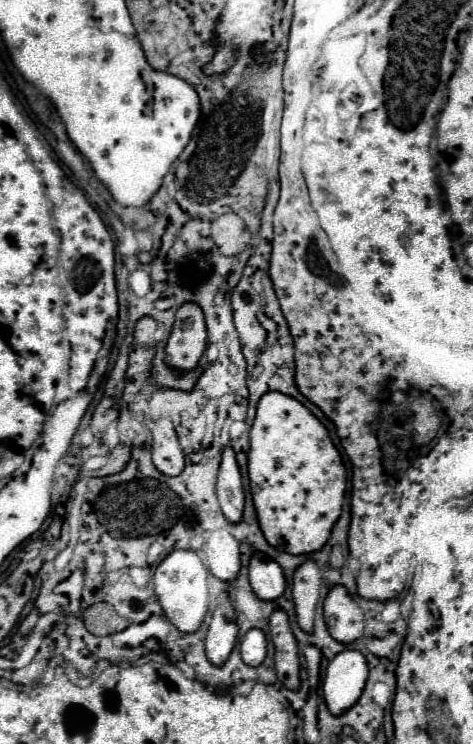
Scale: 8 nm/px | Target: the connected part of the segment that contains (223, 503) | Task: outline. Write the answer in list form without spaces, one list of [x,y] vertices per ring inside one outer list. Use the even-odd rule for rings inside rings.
[[[226,448],[222,454],[216,494],[226,520],[232,524],[238,524],[244,512],[244,488],[242,488],[242,476],[240,476],[234,452],[230,448]]]

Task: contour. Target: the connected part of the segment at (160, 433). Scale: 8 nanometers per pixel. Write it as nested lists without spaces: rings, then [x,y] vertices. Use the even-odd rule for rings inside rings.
[[[162,416],[152,426],[152,462],[166,476],[178,476],[184,470],[184,452],[176,438],[174,426],[168,416]]]

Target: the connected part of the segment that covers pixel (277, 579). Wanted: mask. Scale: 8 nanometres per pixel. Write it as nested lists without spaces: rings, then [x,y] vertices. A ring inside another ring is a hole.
[[[254,554],[250,560],[250,586],[260,600],[278,600],[286,590],[282,568],[264,554]]]

